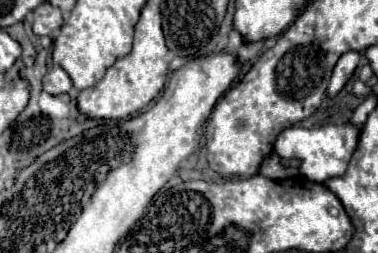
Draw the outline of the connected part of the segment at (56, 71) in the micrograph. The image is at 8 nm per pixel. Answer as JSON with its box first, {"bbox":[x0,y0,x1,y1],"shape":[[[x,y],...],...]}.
{"bbox":[43,66,71,94],"shape":[[[53,66],[45,76],[43,76],[43,90],[49,94],[63,94],[71,90],[71,78],[61,66]]]}

